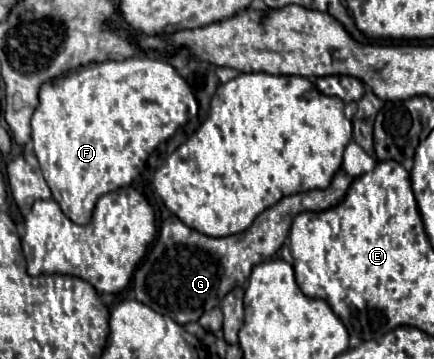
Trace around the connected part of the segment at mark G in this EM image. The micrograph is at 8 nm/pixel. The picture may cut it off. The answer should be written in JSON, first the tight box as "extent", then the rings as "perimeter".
{"extent":[134,171,352,325],"perimeter":[[[338,171],[328,189],[312,189],[306,193],[282,197],[276,205],[262,211],[246,231],[228,237],[208,237],[184,225],[178,217],[168,217],[162,223],[156,245],[134,275],[136,299],[154,311],[160,311],[162,315],[172,315],[172,319],[176,319],[180,325],[198,321],[202,313],[220,305],[224,295],[232,291],[236,283],[244,285],[254,265],[264,263],[274,253],[278,253],[284,239],[288,237],[292,219],[300,211],[322,211],[334,207],[340,203],[340,199],[344,199],[350,183],[352,177],[348,177],[344,171]]]}

